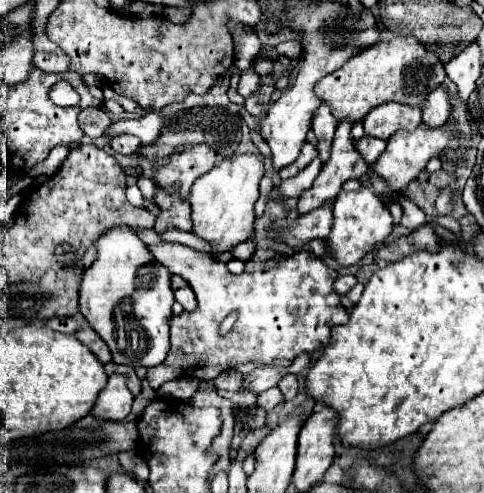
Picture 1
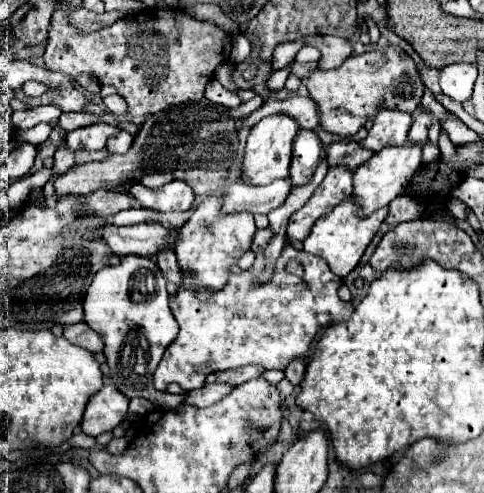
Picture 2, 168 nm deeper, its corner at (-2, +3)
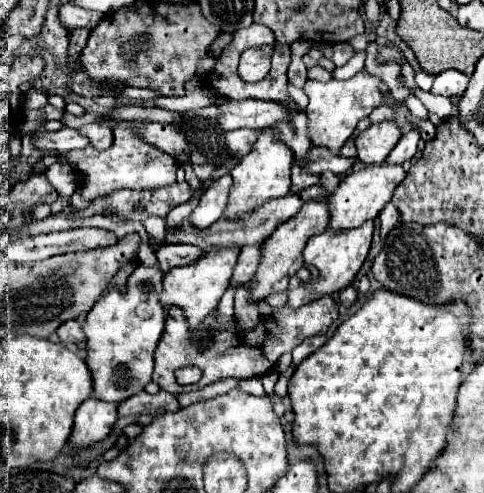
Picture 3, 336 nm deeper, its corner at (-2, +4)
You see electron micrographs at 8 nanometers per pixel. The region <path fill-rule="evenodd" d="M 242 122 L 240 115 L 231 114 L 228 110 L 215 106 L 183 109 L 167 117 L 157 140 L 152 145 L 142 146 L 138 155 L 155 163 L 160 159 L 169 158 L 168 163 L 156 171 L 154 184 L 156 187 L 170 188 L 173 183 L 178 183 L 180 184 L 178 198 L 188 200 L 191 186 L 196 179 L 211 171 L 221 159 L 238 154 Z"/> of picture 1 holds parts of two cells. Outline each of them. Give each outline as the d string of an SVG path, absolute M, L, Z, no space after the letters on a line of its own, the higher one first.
M200 106L190 110L183 109L167 117L165 126L162 127L157 140L152 145L142 146L138 155L157 163L160 159L170 158L171 155L182 152L186 147L205 144L213 148L219 160L233 157L233 155L238 154L239 141L242 137L242 122L240 115L231 114L228 110L215 106Z
M205 144L186 147L168 160L165 166L156 171L154 184L162 188L170 188L173 183L180 184L177 196L185 200L188 200L193 182L211 171L220 161L213 148Z

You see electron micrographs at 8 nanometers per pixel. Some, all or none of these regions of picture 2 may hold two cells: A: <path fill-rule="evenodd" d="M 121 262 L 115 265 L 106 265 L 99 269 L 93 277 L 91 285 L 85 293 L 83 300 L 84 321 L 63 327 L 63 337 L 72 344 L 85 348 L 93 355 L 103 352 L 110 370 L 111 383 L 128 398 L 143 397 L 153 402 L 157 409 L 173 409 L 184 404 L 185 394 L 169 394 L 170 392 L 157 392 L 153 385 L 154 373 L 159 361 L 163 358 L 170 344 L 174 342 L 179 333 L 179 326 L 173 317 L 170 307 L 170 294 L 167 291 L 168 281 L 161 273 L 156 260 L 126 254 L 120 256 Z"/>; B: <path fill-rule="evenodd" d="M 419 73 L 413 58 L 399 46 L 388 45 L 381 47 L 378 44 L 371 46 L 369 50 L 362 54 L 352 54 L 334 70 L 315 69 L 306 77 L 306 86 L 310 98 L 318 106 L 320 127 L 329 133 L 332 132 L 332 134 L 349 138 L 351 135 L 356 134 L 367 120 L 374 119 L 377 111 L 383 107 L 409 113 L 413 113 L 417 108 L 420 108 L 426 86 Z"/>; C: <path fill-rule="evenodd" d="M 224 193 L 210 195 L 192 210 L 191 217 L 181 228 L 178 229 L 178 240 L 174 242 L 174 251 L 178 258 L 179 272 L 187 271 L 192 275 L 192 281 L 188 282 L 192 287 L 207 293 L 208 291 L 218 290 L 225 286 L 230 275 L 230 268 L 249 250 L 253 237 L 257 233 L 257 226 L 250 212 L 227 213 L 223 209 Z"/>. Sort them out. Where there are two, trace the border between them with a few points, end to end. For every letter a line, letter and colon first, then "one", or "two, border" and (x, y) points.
A: two, border (83, 321), (98, 335), (103, 343), (103, 351)
B: one
C: one

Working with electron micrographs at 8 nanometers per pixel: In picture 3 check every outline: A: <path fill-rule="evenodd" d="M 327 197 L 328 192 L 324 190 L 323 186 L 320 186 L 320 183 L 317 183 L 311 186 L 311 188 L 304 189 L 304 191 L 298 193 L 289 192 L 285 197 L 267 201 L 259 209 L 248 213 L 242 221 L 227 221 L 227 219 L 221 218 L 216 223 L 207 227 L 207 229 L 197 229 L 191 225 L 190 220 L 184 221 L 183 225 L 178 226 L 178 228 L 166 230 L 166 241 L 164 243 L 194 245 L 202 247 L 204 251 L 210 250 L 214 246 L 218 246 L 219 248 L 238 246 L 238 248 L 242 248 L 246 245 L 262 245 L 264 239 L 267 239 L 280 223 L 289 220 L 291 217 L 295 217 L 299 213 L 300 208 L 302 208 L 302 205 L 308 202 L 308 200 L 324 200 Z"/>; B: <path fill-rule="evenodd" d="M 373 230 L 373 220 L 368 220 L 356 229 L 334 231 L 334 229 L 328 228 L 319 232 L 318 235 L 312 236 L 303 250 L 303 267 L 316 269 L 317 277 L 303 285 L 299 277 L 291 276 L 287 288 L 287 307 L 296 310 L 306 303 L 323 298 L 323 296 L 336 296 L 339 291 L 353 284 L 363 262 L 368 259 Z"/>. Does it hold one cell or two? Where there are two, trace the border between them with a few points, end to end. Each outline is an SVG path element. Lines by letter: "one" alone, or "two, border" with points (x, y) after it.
A: one
B: one

